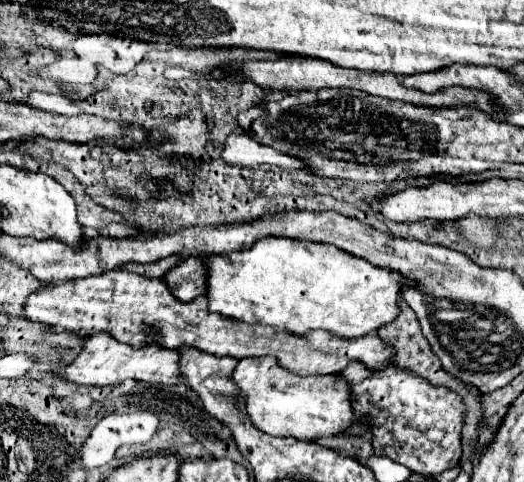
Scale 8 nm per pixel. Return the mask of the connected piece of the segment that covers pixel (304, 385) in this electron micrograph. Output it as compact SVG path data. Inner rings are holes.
M252 357L238 361L232 381L238 387L238 401L244 403L252 423L276 437L296 437L312 441L318 437L338 435L354 417L350 405L350 387L336 375L300 377L282 369L274 357Z

